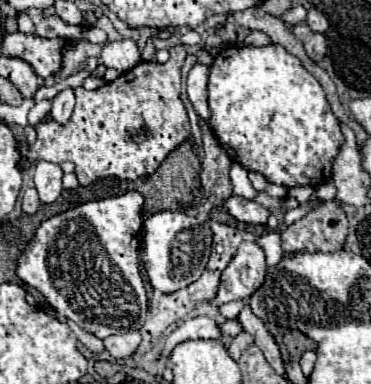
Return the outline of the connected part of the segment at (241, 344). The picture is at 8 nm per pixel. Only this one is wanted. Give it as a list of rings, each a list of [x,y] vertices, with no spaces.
[[[242,332],[238,338],[234,338],[234,342],[228,346],[228,354],[234,358],[234,360],[238,360],[240,358],[240,354],[248,348],[252,344],[252,336],[248,334],[248,332]]]

